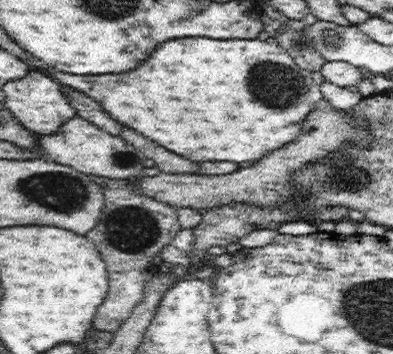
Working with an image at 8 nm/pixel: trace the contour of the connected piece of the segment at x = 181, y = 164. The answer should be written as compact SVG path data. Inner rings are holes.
M123 126L121 136L123 136L125 142L129 142L129 144L133 144L137 150L141 150L147 158L155 160L160 172L179 172L179 174L193 174L193 172L197 174L197 172L199 172L199 174L201 174L199 164L195 164L195 162L191 162L191 160L187 160L187 158L183 158L183 156L177 156L175 152L169 152L169 150L161 148L159 144L153 144L153 140L141 136L139 132L133 132L131 128L125 128L125 126Z

